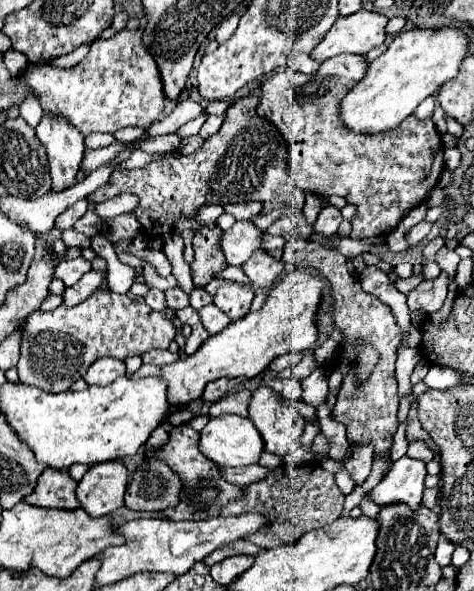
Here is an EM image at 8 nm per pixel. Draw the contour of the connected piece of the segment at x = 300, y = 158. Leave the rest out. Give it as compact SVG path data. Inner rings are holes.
M336 55L332 59L326 59L318 73L304 75L296 73L290 67L286 71L272 73L268 79L264 79L258 89L258 109L256 113L268 121L272 121L288 139L290 143L290 175L296 187L308 189L316 195L330 197L330 195L342 195L348 199L348 203L358 205L358 213L352 219L352 239L372 237L380 233L390 233L398 223L404 219L404 215L420 205L432 187L436 187L444 161L442 161L442 141L440 133L436 131L432 119L418 121L414 115L398 127L398 131L384 131L382 135L354 135L346 129L342 129L338 123L338 103L358 83L362 73L366 71L368 63L364 61L364 55Z

